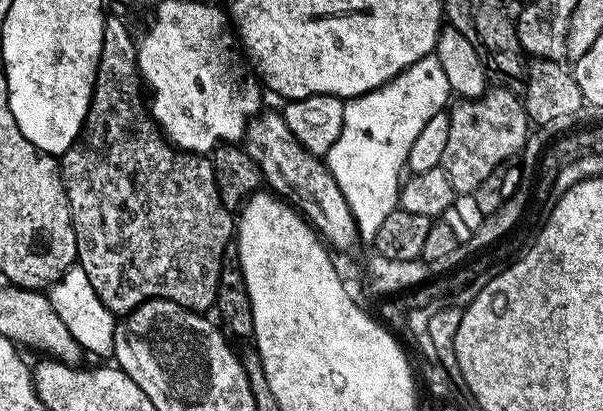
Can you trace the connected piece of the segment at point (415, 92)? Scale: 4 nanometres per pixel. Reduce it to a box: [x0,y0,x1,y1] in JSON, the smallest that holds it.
[323,55,450,242]

